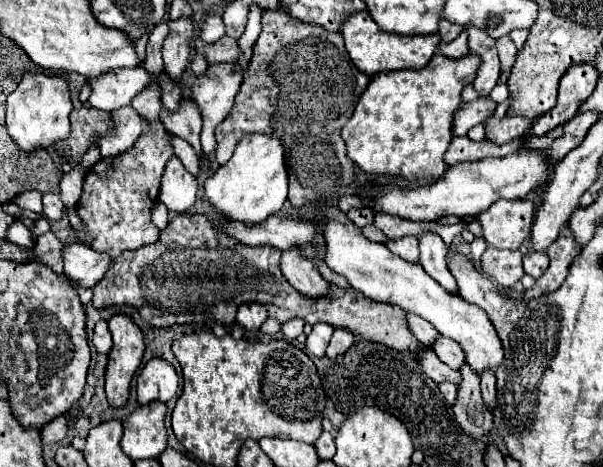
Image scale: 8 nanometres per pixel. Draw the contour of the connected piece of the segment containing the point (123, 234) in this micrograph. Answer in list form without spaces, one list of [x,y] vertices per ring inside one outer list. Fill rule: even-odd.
[[[168,19],[150,33],[148,45],[146,45],[144,67],[152,75],[152,81],[130,103],[136,109],[136,113],[142,119],[146,119],[150,125],[142,131],[142,135],[136,139],[136,143],[126,153],[116,155],[116,157],[106,157],[98,161],[96,167],[92,167],[86,173],[84,189],[76,205],[78,217],[84,223],[82,231],[74,229],[78,239],[86,241],[94,251],[106,253],[110,259],[122,255],[122,251],[126,249],[138,249],[138,247],[156,243],[160,235],[160,229],[150,219],[150,211],[158,203],[160,177],[164,173],[164,167],[174,155],[174,149],[170,143],[172,133],[166,131],[158,119],[158,113],[162,109],[162,101],[160,101],[162,89],[158,85],[158,77],[164,73],[160,49],[162,49],[162,41],[166,33],[168,33]],[[100,163],[104,163],[104,167],[98,167]]]

